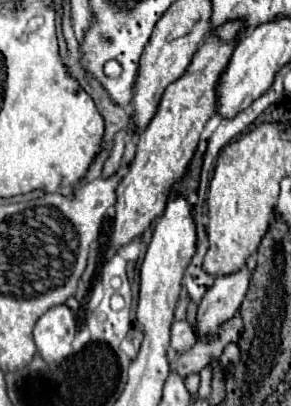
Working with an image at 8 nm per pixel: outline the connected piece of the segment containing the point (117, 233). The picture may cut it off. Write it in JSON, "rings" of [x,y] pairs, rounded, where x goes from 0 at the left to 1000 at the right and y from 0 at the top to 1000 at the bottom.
{"rings":[[[818,44],[742,64],[687,108],[632,187],[570,217],[550,261],[529,291],[515,296],[515,315],[502,325],[481,325],[481,345],[474,345],[467,384],[447,404],[447,424],[419,438],[412,458],[399,463],[405,493],[399,493],[399,537],[392,537],[392,576],[385,576],[385,606],[399,616],[447,601],[460,586],[481,586],[495,567],[515,562],[522,542],[564,522],[591,453],[619,443],[619,433],[632,429],[646,399],[674,374],[701,305],[749,271],[742,217],[756,187],[770,182],[797,143],[804,108],[832,89],[838,69],[845,69],[838,49]]]}

